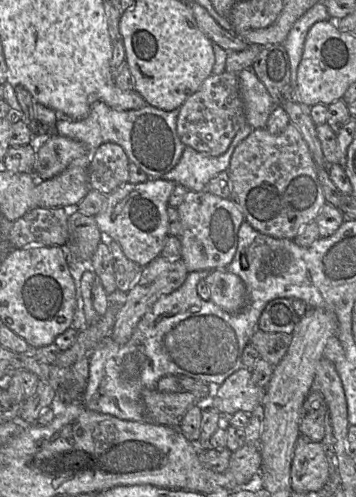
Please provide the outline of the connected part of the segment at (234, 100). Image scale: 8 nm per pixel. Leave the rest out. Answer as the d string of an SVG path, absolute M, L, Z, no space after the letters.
M228 71L208 77L179 110L177 134L181 141L187 147L215 157L229 149L236 134L248 123L239 76Z

